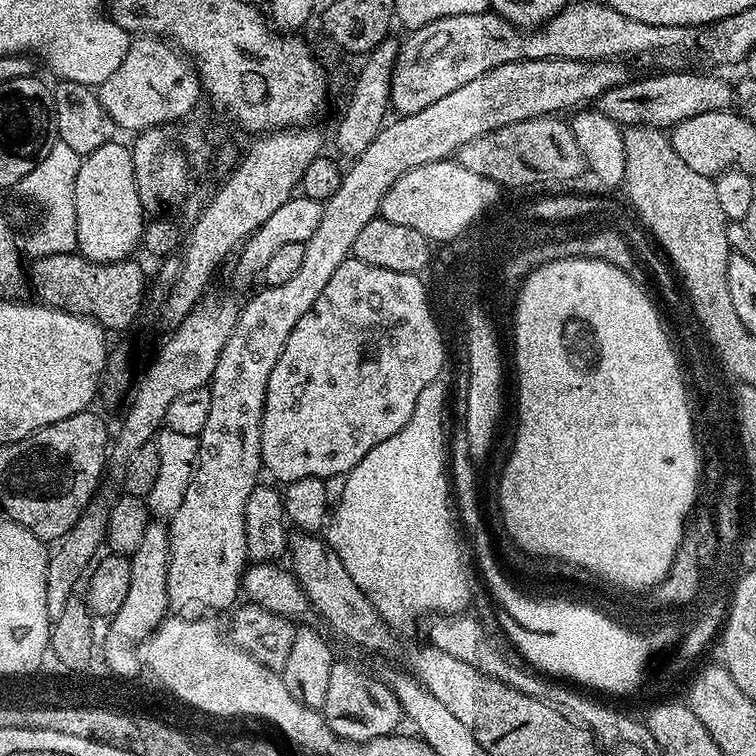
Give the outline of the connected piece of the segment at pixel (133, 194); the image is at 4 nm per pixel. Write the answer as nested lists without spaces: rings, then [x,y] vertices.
[[[113,142],[98,146],[94,154],[80,161],[77,182],[74,185],[74,210],[77,214],[77,244],[81,256],[99,264],[112,264],[116,260],[127,260],[135,248],[141,247],[141,236],[146,223],[146,213],[142,202],[138,202],[138,190],[134,182],[134,162],[132,150],[127,143]]]

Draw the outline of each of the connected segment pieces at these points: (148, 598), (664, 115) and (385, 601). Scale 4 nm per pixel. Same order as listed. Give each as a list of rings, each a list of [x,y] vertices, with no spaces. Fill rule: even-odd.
[[[148,523],[146,534],[142,534],[142,542],[138,542],[138,550],[132,552],[130,559],[132,569],[126,602],[122,602],[118,614],[114,614],[107,621],[108,628],[103,633],[108,639],[108,660],[111,661],[112,668],[123,673],[132,672],[136,668],[135,640],[146,638],[151,632],[156,631],[158,625],[164,623],[170,612],[166,578],[172,555],[167,523]]]
[[[660,72],[641,80],[632,78],[606,90],[594,107],[621,126],[641,124],[647,128],[670,130],[678,122],[686,122],[686,118],[698,118],[698,114],[727,112],[733,104],[733,85],[720,76],[707,76],[704,72]]]
[[[437,382],[426,386],[426,390],[418,394],[418,406],[414,406],[410,422],[406,422],[398,434],[390,434],[386,442],[378,442],[358,466],[349,470],[341,502],[331,509],[326,525],[328,545],[338,558],[342,558],[342,566],[346,566],[350,578],[358,582],[358,590],[370,598],[378,614],[393,630],[414,623],[423,612],[463,613],[467,609],[464,607],[467,604],[469,607],[474,600],[464,548],[456,533],[454,504],[450,499],[450,440],[446,435],[446,424],[444,428],[444,418],[446,422],[450,412],[450,396],[442,385]]]

